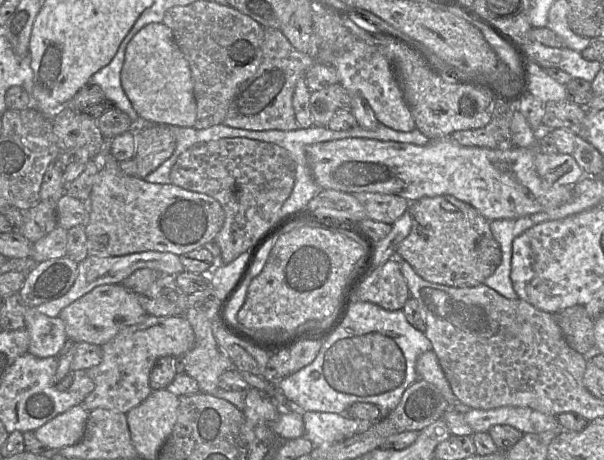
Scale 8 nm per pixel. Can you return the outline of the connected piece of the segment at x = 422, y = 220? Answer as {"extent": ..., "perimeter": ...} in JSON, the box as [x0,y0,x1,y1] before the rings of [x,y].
{"extent":[396,195,502,287],"perimeter":[[[453,195],[422,197],[410,202],[408,211],[412,217],[410,234],[396,248],[396,254],[407,261],[423,279],[452,287],[473,287],[494,273],[502,260],[499,243],[493,236],[490,223],[476,208]]]}

